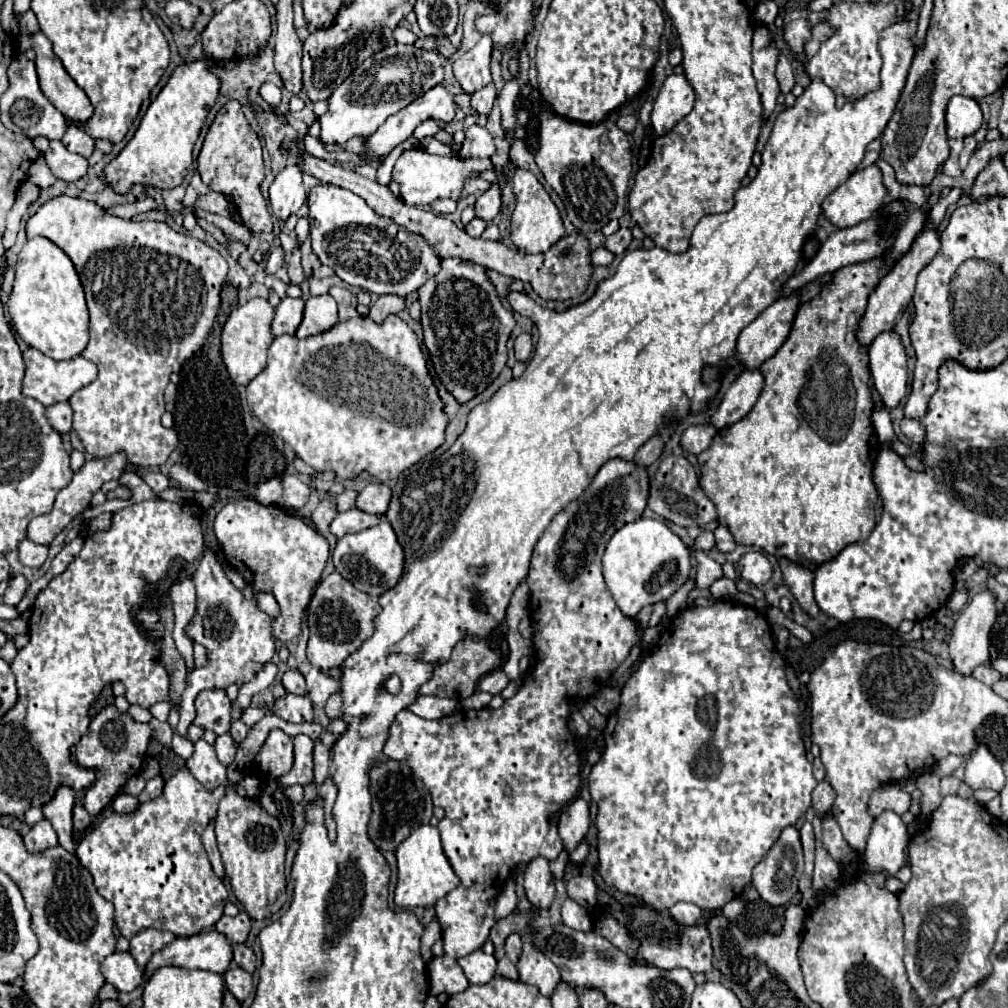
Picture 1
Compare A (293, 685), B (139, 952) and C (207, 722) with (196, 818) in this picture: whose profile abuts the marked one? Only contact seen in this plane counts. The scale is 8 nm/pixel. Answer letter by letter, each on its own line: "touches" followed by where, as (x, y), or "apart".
A: apart
B: touches (155, 929)
C: apart

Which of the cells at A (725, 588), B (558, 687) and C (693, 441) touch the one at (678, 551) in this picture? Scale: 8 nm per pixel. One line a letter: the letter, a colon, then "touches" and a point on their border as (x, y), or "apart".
A: apart
B: touches (603, 574)
C: apart

